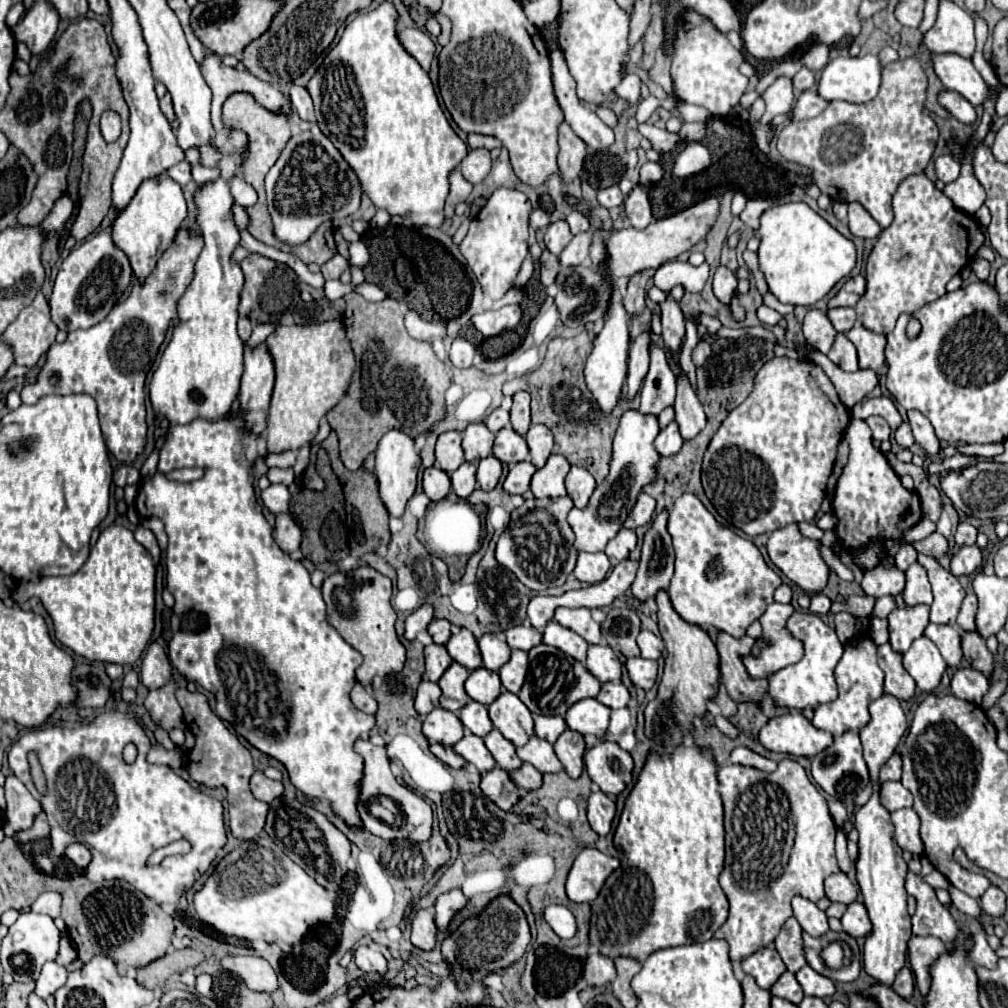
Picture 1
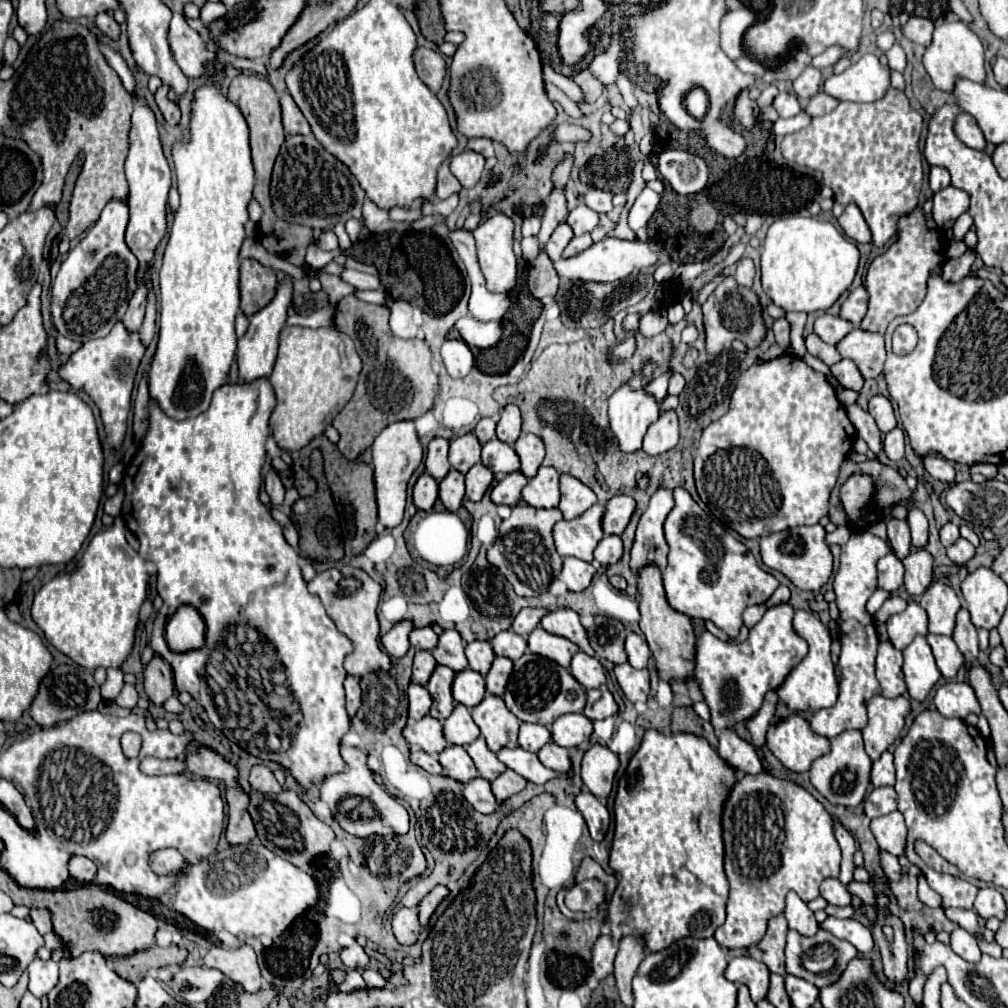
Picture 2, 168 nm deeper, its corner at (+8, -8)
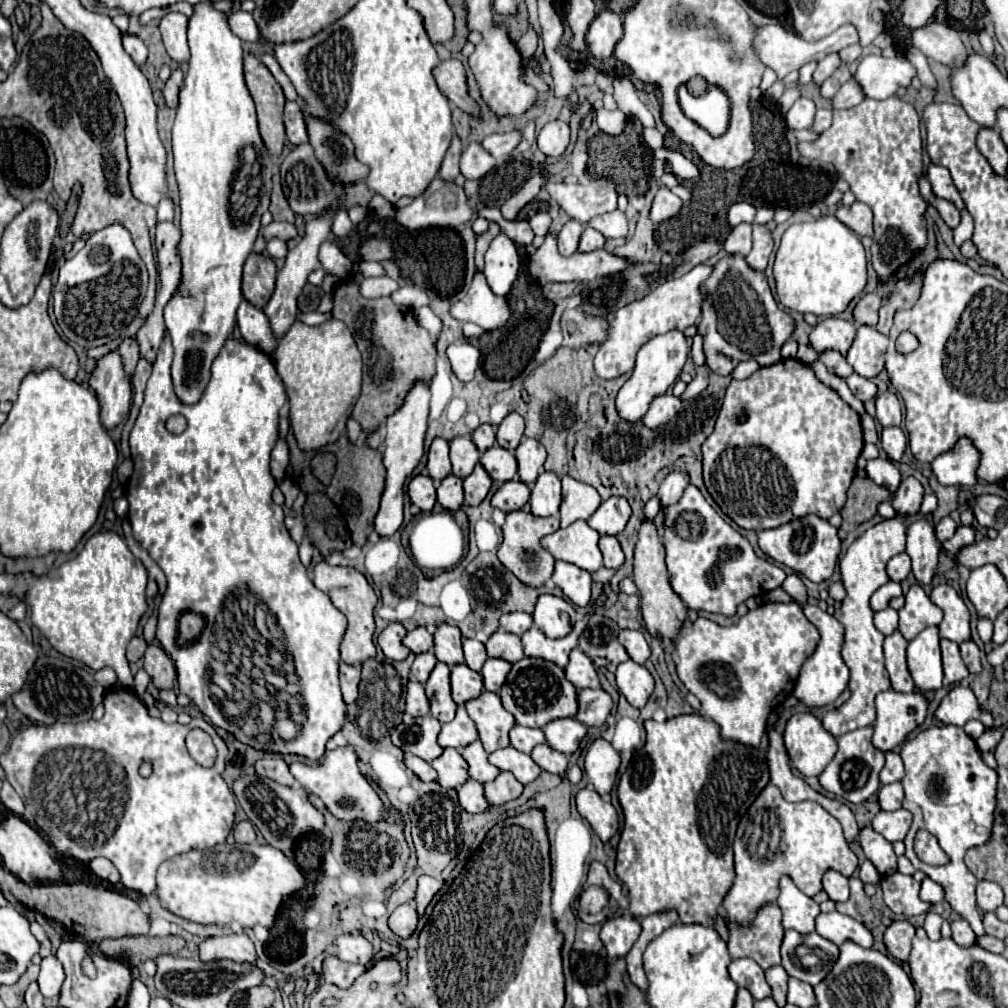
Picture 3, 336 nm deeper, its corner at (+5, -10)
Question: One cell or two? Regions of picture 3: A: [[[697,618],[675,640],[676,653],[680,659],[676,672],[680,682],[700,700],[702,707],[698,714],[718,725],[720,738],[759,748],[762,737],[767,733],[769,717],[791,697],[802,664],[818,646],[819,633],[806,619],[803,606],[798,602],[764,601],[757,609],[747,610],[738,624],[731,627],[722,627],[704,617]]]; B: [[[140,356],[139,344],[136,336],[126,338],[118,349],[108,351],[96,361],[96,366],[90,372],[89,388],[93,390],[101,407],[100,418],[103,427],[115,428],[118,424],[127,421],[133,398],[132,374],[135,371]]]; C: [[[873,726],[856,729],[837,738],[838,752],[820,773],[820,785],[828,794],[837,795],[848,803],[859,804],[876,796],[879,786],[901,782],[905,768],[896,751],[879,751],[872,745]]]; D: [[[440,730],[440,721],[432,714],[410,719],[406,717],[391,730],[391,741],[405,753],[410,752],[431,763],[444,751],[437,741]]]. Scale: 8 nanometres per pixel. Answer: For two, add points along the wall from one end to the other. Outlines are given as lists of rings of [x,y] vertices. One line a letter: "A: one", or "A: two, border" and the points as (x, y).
A: one
B: two, border (118, 349), (117, 351), (123, 358), (124, 368), (131, 375)
C: two, border (884, 752), (883, 766), (878, 773), (878, 780), (881, 784)
D: one

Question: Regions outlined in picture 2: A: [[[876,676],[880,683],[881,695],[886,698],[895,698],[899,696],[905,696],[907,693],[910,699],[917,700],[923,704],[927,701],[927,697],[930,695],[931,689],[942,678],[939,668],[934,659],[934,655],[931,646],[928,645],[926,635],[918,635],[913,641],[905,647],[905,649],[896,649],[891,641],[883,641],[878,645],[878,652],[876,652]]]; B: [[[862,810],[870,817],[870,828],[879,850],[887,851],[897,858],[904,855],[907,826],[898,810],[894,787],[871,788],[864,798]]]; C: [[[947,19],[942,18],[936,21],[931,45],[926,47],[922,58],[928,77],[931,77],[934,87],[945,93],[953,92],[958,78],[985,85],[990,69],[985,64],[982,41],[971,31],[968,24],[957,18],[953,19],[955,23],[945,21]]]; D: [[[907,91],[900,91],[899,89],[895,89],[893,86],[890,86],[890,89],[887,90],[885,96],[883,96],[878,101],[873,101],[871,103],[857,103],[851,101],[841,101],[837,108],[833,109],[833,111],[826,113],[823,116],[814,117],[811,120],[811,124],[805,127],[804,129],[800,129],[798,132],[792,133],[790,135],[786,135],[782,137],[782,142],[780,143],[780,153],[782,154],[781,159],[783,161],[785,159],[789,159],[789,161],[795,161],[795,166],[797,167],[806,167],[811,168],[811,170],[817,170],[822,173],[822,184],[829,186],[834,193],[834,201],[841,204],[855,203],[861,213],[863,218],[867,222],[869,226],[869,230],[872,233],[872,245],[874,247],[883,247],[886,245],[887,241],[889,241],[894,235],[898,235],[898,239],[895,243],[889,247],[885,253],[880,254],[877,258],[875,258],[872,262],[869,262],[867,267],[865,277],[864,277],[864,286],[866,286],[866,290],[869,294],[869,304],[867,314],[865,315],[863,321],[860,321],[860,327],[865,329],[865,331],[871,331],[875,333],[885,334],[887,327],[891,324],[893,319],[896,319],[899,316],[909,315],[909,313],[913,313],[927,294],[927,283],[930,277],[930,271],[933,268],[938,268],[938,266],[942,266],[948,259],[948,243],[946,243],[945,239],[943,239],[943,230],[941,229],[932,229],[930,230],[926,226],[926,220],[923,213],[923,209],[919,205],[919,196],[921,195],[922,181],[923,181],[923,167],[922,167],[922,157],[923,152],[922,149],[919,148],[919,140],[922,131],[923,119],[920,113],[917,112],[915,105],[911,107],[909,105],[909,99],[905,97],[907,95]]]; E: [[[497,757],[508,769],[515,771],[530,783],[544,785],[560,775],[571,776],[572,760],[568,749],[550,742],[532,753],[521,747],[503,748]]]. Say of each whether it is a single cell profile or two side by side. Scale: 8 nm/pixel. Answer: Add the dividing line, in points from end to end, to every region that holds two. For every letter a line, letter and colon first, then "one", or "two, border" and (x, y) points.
A: two, border (902, 650), (903, 661), (901, 669), (908, 692)
B: two, border (897, 810), (895, 809), (870, 819)
C: one
D: two, border (919, 206), (898, 220), (897, 234)
E: two, border (536, 753), (536, 756), (547, 767), (560, 774)

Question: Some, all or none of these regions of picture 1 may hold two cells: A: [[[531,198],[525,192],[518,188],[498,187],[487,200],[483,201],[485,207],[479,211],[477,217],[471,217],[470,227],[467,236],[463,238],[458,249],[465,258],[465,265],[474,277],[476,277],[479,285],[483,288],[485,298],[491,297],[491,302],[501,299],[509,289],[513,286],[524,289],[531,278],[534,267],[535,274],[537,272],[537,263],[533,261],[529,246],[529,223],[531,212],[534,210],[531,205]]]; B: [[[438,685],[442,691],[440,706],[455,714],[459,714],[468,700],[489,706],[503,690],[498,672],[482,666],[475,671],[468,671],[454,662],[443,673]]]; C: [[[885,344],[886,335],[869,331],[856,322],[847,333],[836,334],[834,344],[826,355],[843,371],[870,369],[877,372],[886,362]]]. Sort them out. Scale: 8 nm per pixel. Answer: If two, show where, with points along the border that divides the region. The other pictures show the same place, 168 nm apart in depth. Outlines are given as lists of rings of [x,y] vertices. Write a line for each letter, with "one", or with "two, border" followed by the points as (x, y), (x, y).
A: two, border (529, 250), (516, 273), (515, 285)
B: two, border (470, 671), (463, 686), (470, 699)
C: two, border (844, 334), (856, 350), (859, 369)

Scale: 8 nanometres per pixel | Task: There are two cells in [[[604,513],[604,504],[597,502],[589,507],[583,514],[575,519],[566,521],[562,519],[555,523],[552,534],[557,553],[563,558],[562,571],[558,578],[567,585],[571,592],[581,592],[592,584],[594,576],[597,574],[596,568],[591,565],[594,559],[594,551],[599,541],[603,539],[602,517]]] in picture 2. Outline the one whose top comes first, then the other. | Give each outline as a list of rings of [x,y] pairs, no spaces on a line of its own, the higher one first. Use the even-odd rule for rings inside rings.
[[[597,502],[575,519],[555,523],[552,534],[557,553],[562,558],[577,557],[591,563],[599,541],[603,539],[602,517],[604,504]]]
[[[565,557],[558,578],[567,585],[569,591],[581,592],[591,586],[592,580],[597,574],[596,568],[591,564],[581,561],[577,557]]]

